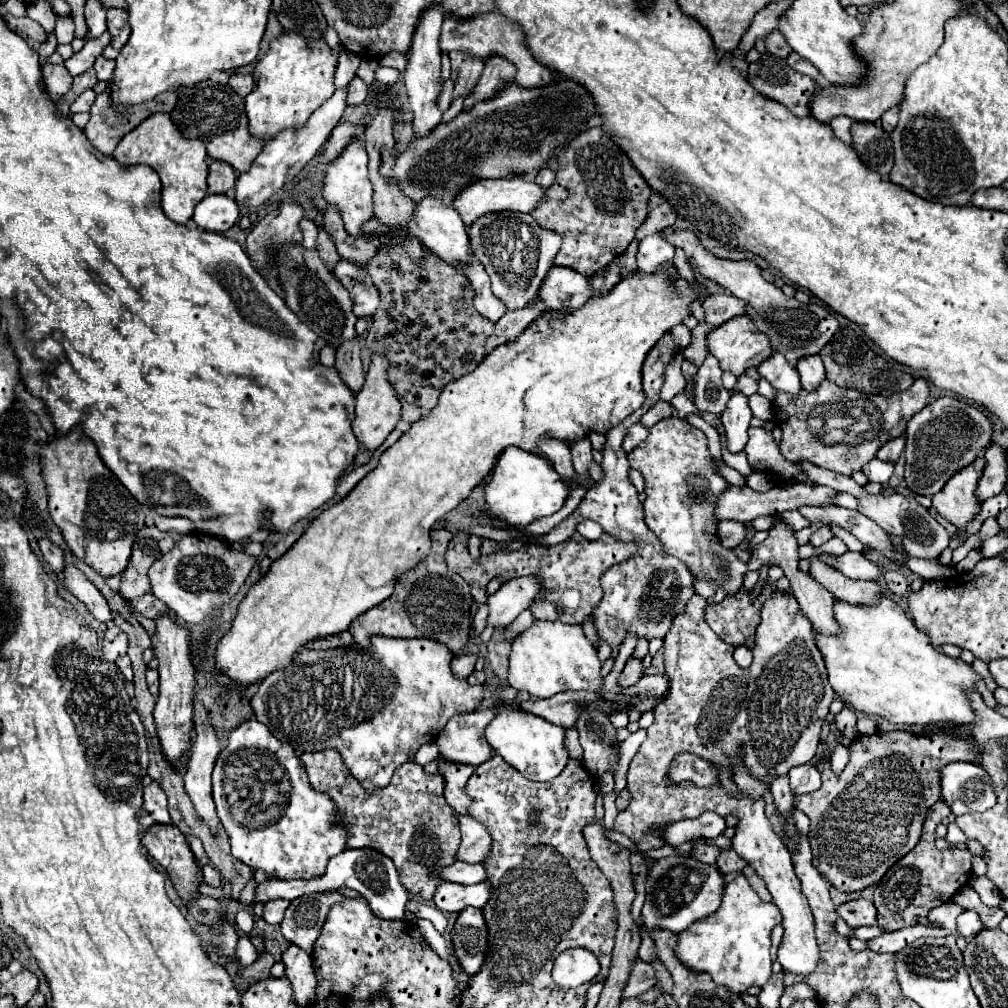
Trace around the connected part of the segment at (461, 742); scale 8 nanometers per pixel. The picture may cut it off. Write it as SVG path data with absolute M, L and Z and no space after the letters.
M482 709L464 715L452 717L446 727L436 737L436 745L440 749L440 757L456 763L482 765L492 757L492 747L484 739L484 729L496 715L496 709Z

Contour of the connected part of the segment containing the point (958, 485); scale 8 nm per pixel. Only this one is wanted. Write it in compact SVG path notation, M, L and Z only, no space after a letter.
M980 455L974 463L960 469L960 473L956 473L956 477L952 477L952 481L948 481L948 485L944 485L944 489L936 493L936 497L932 497L934 509L944 519L954 523L958 527L958 533L964 533L966 523L970 523L974 515L980 511L980 503L976 501L974 489L982 471L984 457Z

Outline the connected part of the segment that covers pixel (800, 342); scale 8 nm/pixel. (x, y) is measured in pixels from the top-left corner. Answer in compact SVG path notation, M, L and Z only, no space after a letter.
M668 227L662 233L670 245L684 249L686 259L696 273L700 273L702 277L728 289L734 297L746 301L746 315L756 323L760 333L768 335L770 345L776 351L780 351L792 367L796 367L796 363L800 359L804 359L808 355L816 355L838 331L840 323L826 307L816 305L816 303L804 305L804 303L796 301L794 297L786 297L778 287L764 281L764 277L760 275L760 269L752 261L728 261L728 259L714 257L710 251L706 251L702 247L702 243L698 243L698 237L690 229Z

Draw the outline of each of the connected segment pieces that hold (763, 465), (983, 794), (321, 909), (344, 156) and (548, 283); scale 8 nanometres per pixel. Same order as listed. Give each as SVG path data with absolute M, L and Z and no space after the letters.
M750 427L748 435L750 435L750 439L748 439L744 451L746 451L748 463L752 467L766 471L774 483L778 483L778 479L780 479L782 483L788 483L788 485L792 485L792 483L814 485L808 477L804 477L800 473L800 465L794 465L780 455L778 443L774 441L770 431Z
M954 761L940 769L942 801L954 815L986 811L996 803L988 773L978 763Z
M312 893L294 899L282 921L282 935L302 951L312 953L334 901L344 901L344 897L338 893Z
M350 139L348 145L342 149L342 153L328 165L324 181L322 181L322 197L326 199L328 205L336 205L346 231L352 237L364 237L362 225L374 217L372 211L372 183L368 179L368 155L364 149L364 141L362 139Z
M552 267L540 285L538 299L544 303L544 311L570 311L582 307L590 295L588 277L568 267Z

